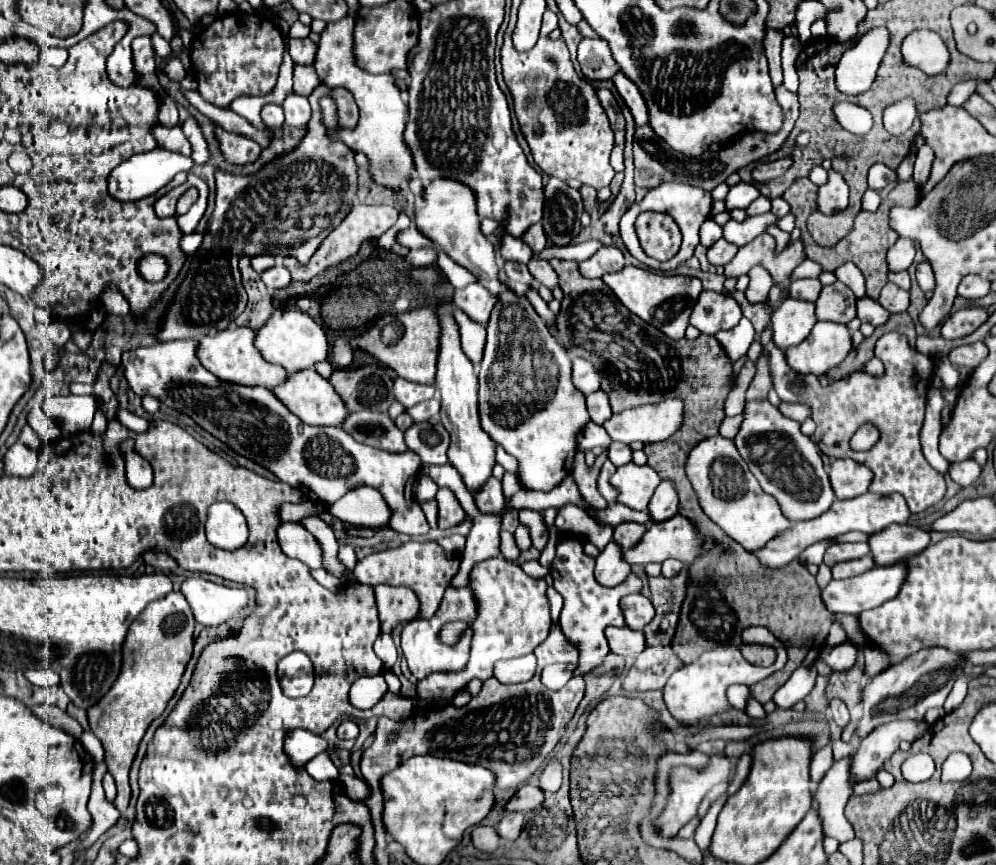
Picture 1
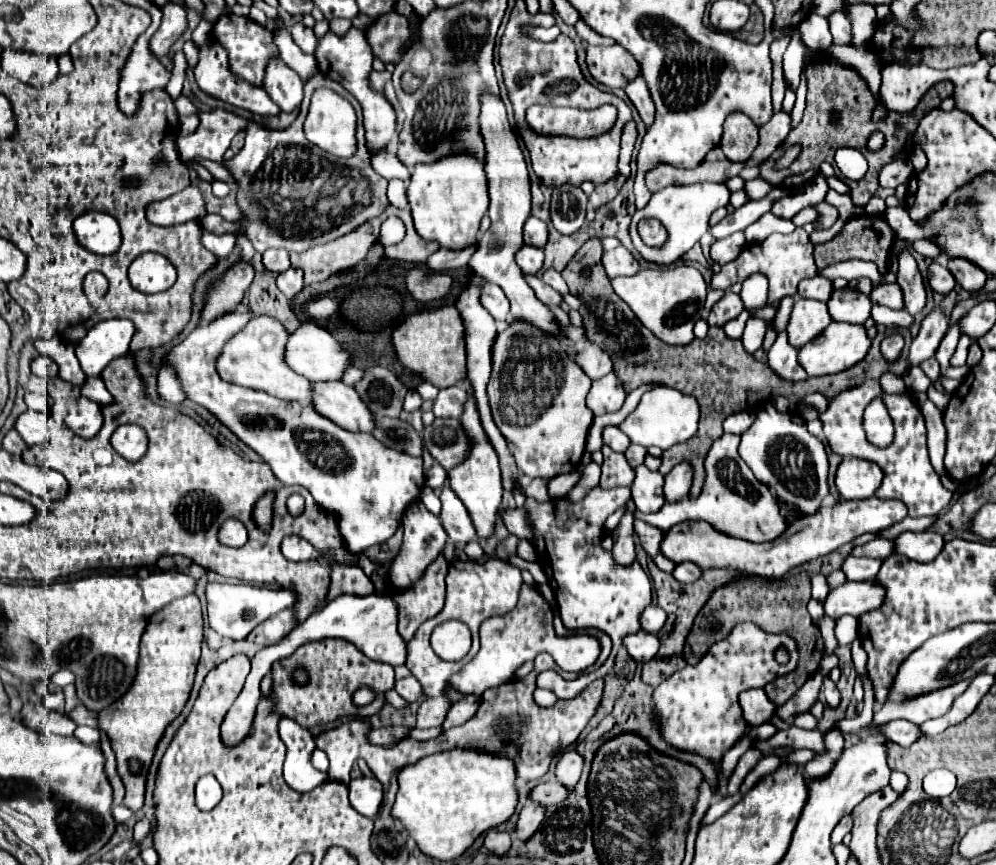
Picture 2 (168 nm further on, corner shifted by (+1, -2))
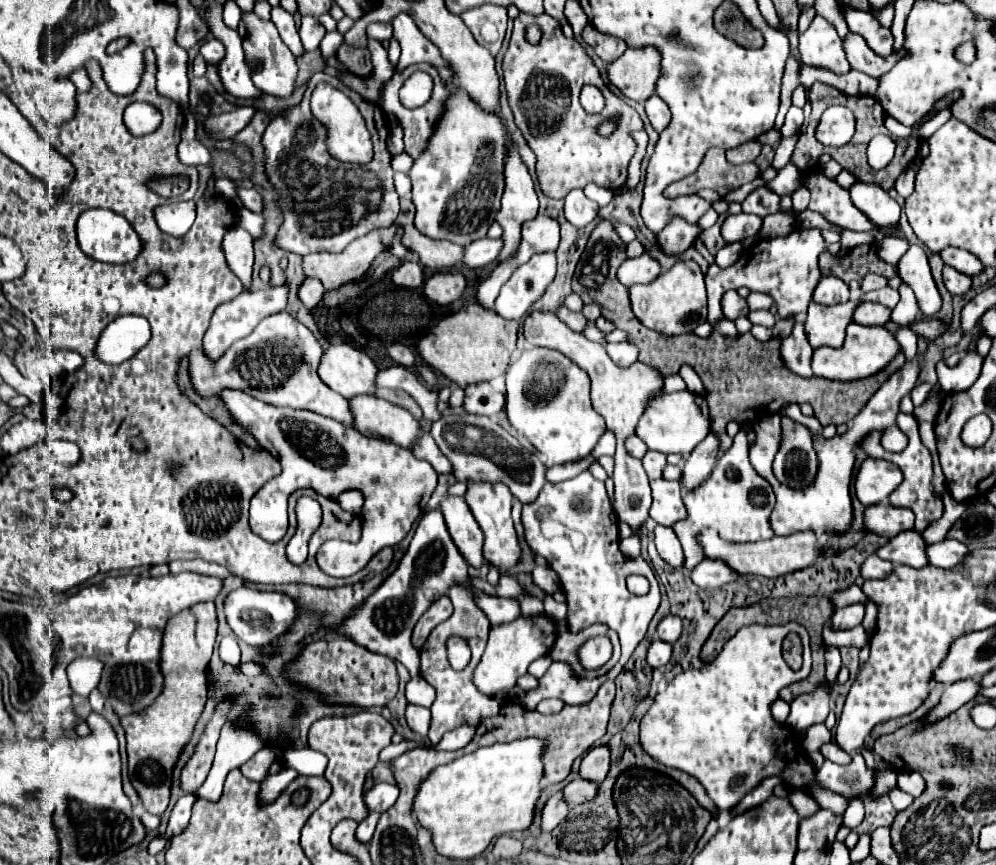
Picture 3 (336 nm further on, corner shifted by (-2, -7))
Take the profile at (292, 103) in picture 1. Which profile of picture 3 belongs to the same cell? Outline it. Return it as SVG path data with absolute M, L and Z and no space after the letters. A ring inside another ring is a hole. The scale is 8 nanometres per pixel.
M249 12L249 14L241 16L239 36L243 40L243 50L245 50L249 66L255 66L257 60L263 62L261 70L251 68L253 84L265 94L271 94L277 98L291 98L291 94L295 90L295 80L297 80L297 62L295 62L293 54L289 52L289 48L279 38L275 24L271 20L259 20L253 12Z

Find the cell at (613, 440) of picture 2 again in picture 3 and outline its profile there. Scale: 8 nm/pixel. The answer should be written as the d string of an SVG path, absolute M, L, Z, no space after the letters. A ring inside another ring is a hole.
M631 436L629 440L625 440L625 450L627 450L633 458L641 458L641 456L647 452L647 446L645 446L637 436Z

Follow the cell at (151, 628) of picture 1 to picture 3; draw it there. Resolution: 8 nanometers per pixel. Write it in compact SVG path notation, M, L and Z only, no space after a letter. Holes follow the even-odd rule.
M201 602L193 608L181 610L173 616L163 632L161 644L161 672L165 676L165 690L141 714L121 718L127 736L129 776L145 810L161 816L169 804L171 770L181 748L191 738L193 726L207 702L207 664L217 636L217 616L213 602Z

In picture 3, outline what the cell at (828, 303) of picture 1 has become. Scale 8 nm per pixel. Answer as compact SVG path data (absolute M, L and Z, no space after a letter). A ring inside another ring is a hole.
M861 302L853 312L853 322L865 326L883 326L885 322L889 322L889 314L891 310L877 302Z

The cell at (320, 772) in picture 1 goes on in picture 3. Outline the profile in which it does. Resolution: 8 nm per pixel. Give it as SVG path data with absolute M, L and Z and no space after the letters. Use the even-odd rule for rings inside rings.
M289 748L283 754L285 766L295 768L301 776L323 776L327 768L327 756L311 748Z

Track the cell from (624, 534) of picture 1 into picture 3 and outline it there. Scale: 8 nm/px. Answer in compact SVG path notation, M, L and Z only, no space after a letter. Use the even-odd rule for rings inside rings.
M655 526L653 534L655 534L655 546L657 546L659 556L667 564L671 564L675 568L683 568L683 550L681 550L681 544L679 544L675 532L667 526Z

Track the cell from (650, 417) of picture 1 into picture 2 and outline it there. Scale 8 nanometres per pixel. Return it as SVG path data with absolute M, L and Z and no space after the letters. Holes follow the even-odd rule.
M656 387L654 391L642 395L638 407L626 417L620 429L630 437L632 443L638 443L642 447L656 445L660 449L670 449L672 445L684 443L696 435L698 419L700 419L700 407L694 397L682 395L672 387Z

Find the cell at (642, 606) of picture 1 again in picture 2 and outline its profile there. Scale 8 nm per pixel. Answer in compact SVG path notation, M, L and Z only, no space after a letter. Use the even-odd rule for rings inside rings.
M650 605L646 607L646 613L642 613L642 629L648 633L658 633L662 629L662 625L666 623L666 613L658 607L658 605Z

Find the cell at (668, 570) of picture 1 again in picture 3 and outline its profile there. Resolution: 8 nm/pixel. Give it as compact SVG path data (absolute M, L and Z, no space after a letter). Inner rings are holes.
M703 560L691 570L691 580L699 588L719 588L723 584L733 582L735 578L737 578L737 574L731 572L719 560Z

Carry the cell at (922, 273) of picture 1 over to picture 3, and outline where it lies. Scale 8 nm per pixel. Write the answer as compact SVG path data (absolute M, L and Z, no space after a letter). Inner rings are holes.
M943 266L943 282L945 282L945 288L955 296L965 294L971 288L971 278L949 266Z

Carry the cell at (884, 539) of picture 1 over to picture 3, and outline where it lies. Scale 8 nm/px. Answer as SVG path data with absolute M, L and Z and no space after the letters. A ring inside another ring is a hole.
M941 540L935 544L927 544L925 548L929 564L939 568L951 568L953 564L959 564L961 560L965 560L967 552L969 550L957 540Z

